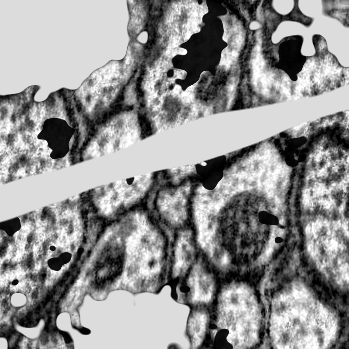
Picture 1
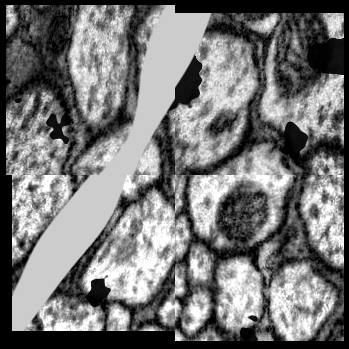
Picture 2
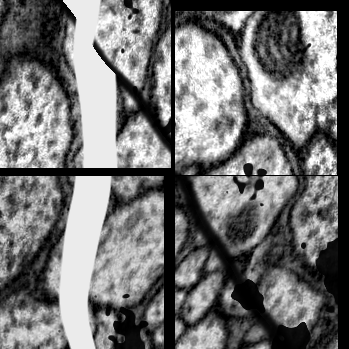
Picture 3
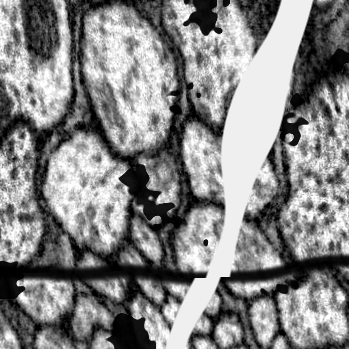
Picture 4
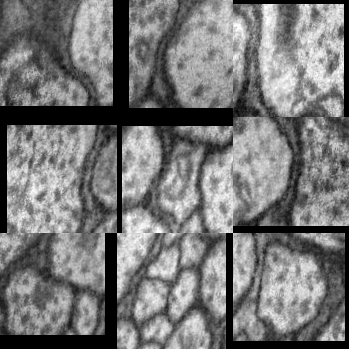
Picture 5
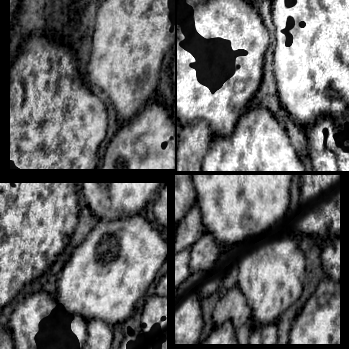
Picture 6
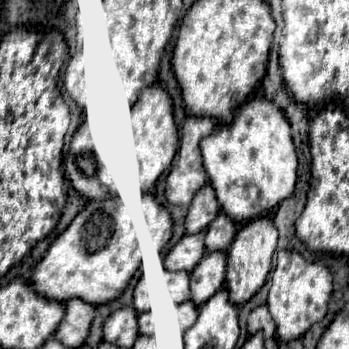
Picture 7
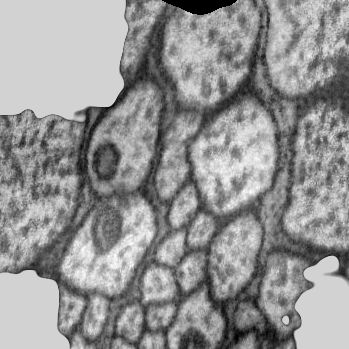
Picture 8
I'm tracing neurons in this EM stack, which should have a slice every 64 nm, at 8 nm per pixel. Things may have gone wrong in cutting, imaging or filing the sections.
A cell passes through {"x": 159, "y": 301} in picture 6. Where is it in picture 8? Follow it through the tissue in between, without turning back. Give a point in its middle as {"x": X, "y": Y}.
{"x": 159, "y": 286}

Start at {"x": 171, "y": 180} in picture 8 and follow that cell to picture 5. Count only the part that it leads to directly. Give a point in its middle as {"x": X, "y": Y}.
{"x": 178, "y": 196}

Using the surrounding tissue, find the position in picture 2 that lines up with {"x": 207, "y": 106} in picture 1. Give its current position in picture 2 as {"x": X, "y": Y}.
{"x": 216, "y": 145}

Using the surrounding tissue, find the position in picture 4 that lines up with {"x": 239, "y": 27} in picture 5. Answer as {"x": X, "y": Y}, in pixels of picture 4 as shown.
{"x": 85, "y": 23}

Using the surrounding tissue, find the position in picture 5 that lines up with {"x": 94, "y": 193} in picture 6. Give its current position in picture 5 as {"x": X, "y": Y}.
{"x": 100, "y": 184}

